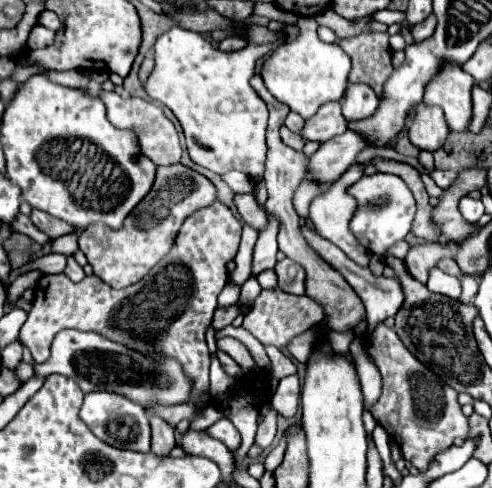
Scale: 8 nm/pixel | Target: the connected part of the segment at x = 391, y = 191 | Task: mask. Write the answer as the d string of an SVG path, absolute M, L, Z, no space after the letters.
M384 172L362 176L356 184L348 188L348 194L354 196L358 204L350 220L350 232L370 254L384 256L388 248L406 238L416 216L416 202L410 188L406 186L404 180L400 180L400 176Z

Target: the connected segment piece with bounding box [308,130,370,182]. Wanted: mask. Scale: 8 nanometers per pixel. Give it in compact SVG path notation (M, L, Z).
M346 130L344 134L320 144L318 152L310 156L308 172L318 182L334 182L356 162L356 156L368 146L370 142L362 134Z

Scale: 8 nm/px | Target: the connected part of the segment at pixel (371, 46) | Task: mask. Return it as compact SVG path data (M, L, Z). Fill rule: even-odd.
M370 32L340 40L340 48L350 56L352 70L348 80L352 84L368 84L378 98L392 68L392 50L386 32Z

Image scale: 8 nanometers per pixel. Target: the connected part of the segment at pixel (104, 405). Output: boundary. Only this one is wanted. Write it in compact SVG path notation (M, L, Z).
M90 392L84 396L80 418L100 440L108 442L110 446L134 452L150 452L148 414L140 404L134 404L126 396L114 392Z

